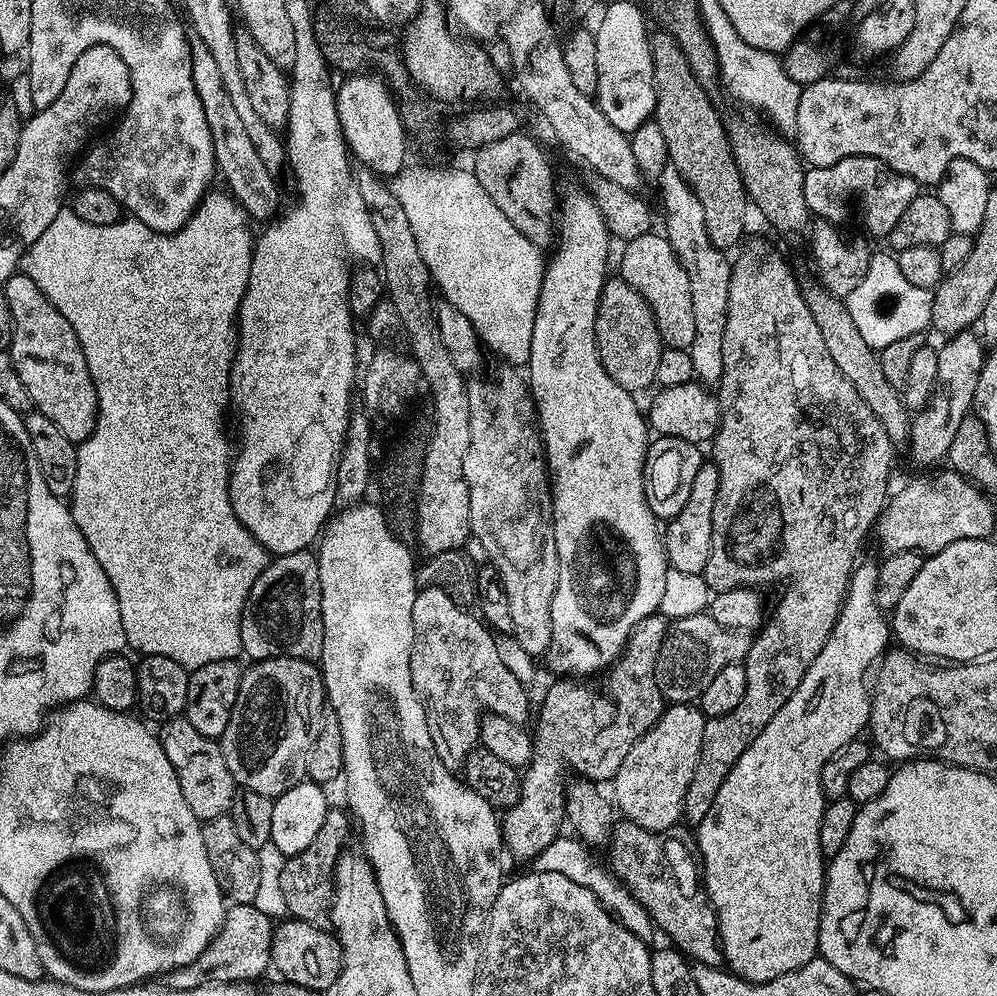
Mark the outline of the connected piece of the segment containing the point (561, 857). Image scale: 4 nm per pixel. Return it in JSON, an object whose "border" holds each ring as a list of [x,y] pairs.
{"border":[[[562,834],[554,840],[549,846],[546,846],[545,850],[542,850],[542,854],[536,856],[536,859],[533,860],[533,867],[539,872],[552,872],[563,874],[566,878],[570,879],[572,882],[576,882],[580,886],[586,886],[591,893],[594,893],[600,902],[602,902],[603,906],[609,913],[611,913],[620,924],[626,926],[628,930],[635,937],[638,937],[640,941],[644,944],[651,945],[653,943],[654,934],[656,935],[656,927],[649,917],[648,912],[642,906],[640,902],[636,898],[634,898],[633,894],[620,880],[618,880],[615,875],[596,865],[593,858],[590,856],[589,852],[591,852],[584,844],[583,841],[580,841],[577,837],[569,836],[566,837],[566,834]]]}

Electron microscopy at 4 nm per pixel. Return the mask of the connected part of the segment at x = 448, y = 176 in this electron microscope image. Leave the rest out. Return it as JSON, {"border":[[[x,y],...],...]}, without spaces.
{"border":[[[408,166],[397,176],[391,177],[390,187],[398,198],[398,202],[402,202],[402,210],[406,210],[406,219],[410,221],[410,230],[414,230],[414,242],[418,242],[418,251],[422,254],[422,262],[426,262],[428,275],[431,276],[432,283],[438,289],[439,295],[451,302],[458,310],[462,310],[462,314],[466,314],[466,318],[470,318],[476,335],[487,347],[489,344],[504,359],[501,361],[512,366],[527,365],[530,358],[530,338],[534,338],[536,307],[540,301],[540,287],[546,267],[545,257],[540,257],[543,256],[541,249],[532,244],[530,238],[526,238],[526,234],[518,234],[514,222],[510,222],[510,218],[506,218],[506,214],[502,214],[502,210],[498,210],[498,206],[494,206],[490,194],[486,194],[486,190],[482,190],[482,182],[478,182],[475,171],[450,172],[444,168],[412,168],[412,166]]]}

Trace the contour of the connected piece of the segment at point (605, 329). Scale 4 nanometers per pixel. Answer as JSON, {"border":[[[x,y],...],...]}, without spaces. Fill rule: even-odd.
{"border":[[[619,278],[605,279],[596,304],[596,345],[606,374],[610,374],[610,378],[614,378],[614,382],[618,382],[618,386],[627,392],[641,394],[656,384],[658,358],[665,345],[646,298],[642,298],[630,282]]]}

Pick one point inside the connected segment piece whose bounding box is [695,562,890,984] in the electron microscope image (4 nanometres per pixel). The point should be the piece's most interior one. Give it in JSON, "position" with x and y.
{"position":[763,869]}

